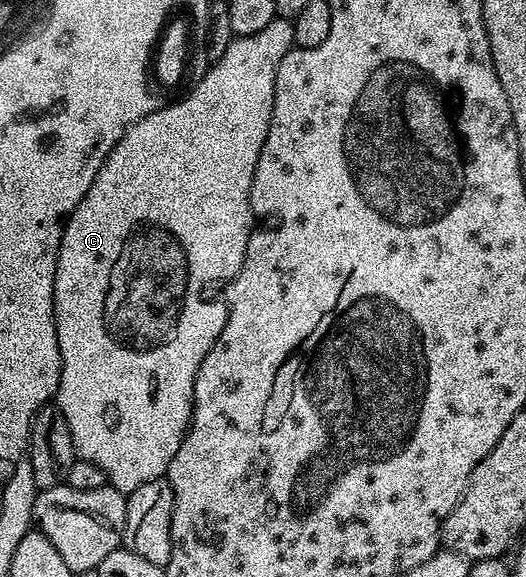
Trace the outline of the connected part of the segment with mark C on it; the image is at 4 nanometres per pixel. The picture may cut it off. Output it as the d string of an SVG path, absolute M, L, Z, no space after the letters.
M280 17L273 19L271 25L267 25L267 29L259 33L238 35L232 39L223 57L216 59L205 74L198 78L192 91L168 107L147 113L147 117L135 121L135 125L125 130L115 149L103 161L99 173L95 173L91 189L87 189L83 201L79 201L79 205L70 213L61 228L53 294L53 320L61 350L61 380L57 386L55 406L63 413L63 417L67 417L67 429L71 429L71 441L77 450L77 458L99 465L108 486L126 497L139 489L139 485L147 485L147 481L160 479L168 472L171 457L179 453L179 445L189 429L189 420L193 417L193 386L199 373L199 365L203 365L203 357L207 357L211 345L215 345L219 333L223 333L223 325L229 312L228 306L216 307L215 304L208 303L201 294L205 287L219 282L220 279L234 279L243 265L249 233L255 223L249 200L251 181L255 177L255 165L259 161L259 153L263 149L263 141L267 137L271 121L275 73L279 69L279 61L283 61L283 57L287 57L287 53L294 46L293 24Z

